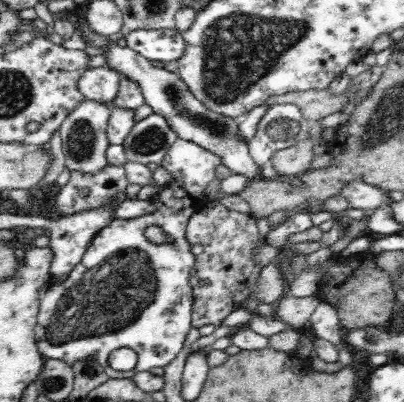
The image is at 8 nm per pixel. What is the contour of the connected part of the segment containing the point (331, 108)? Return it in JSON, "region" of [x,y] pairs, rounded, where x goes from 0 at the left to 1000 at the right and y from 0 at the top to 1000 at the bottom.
{"region":[[[767,221],[762,226],[720,226],[698,236],[661,241],[651,251],[656,266],[673,261],[730,261],[757,301],[777,306],[832,276],[847,276],[851,236],[827,241],[809,221]]]}

